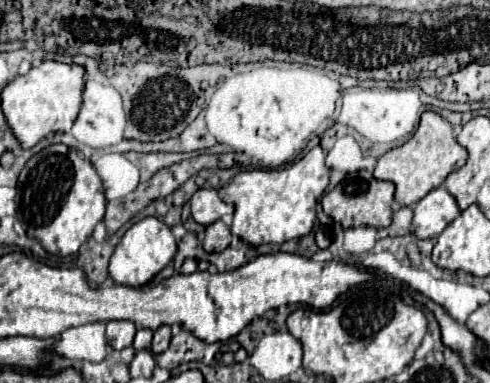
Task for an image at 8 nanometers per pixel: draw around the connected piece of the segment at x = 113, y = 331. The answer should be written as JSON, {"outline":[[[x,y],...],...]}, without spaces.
{"outline":[[[108,321],[106,337],[116,351],[130,347],[134,341],[134,335],[136,335],[136,327],[132,321]]]}

